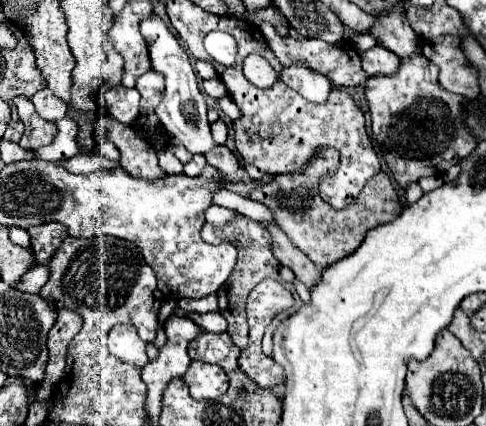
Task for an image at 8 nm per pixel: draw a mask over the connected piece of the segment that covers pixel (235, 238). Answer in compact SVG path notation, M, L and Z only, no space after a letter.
M239 215L237 221L231 221L231 225L227 227L213 227L213 225L205 225L201 231L203 241L211 243L211 245L219 245L219 243L237 243L237 265L231 273L231 277L227 279L227 283L223 285L223 293L217 293L217 301L219 301L219 313L227 319L227 333L231 335L233 343L239 349L247 347L247 317L245 317L245 299L251 293L251 289L261 283L263 279L271 277L275 281L281 281L279 277L279 261L273 257L271 253L271 233L267 231L265 225Z

